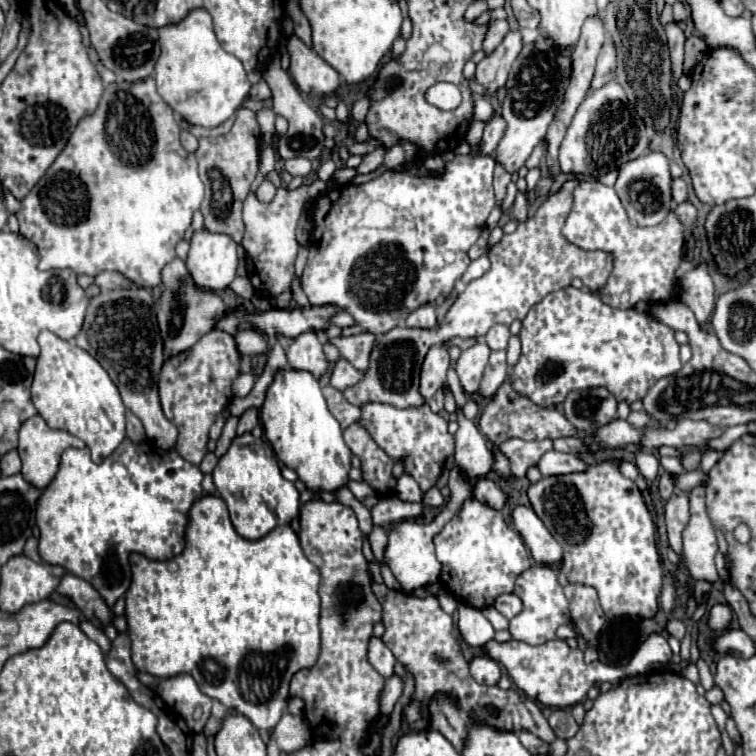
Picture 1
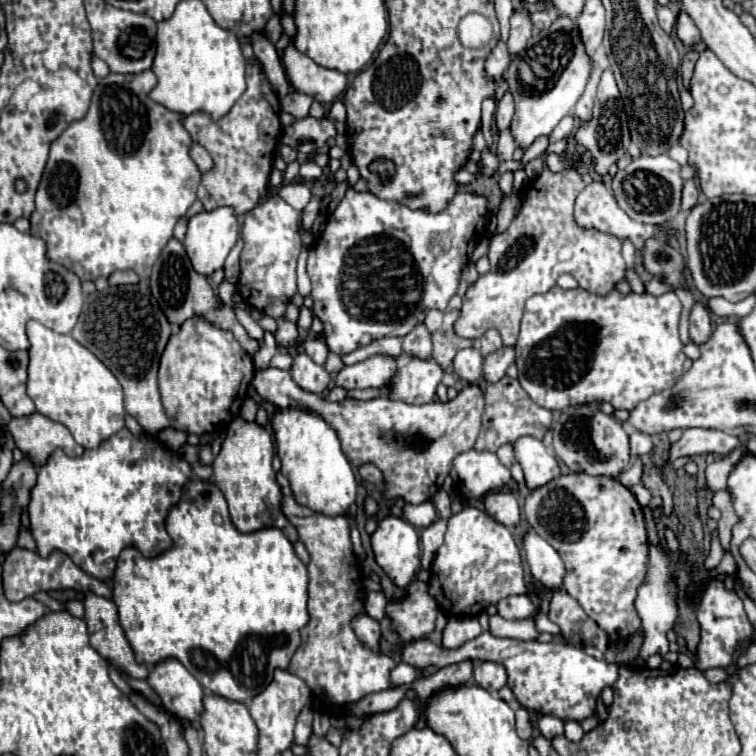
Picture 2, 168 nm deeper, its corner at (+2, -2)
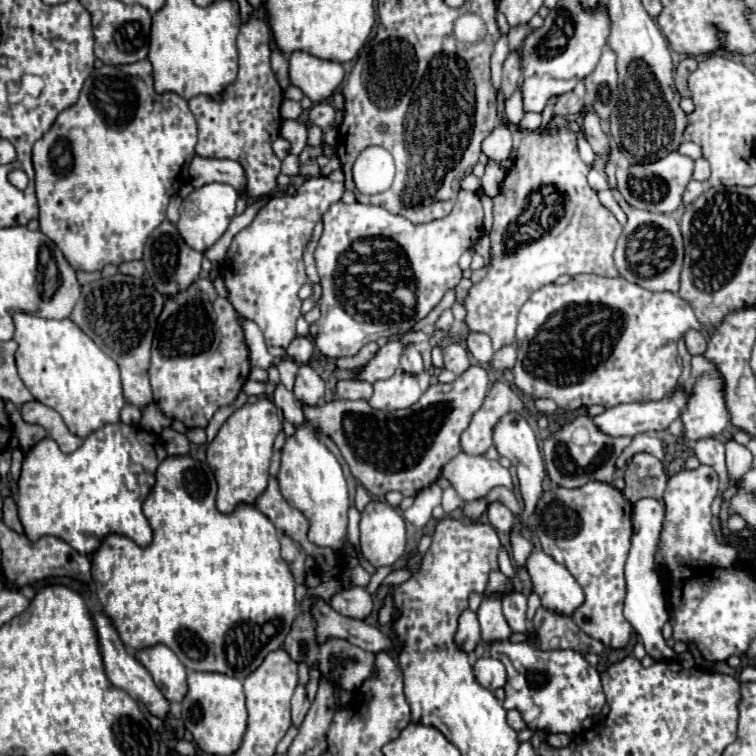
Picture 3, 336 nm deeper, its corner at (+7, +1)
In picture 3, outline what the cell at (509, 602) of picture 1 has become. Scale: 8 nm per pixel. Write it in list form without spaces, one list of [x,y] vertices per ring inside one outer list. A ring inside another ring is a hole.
[[[514,591],[512,595],[504,597],[504,617],[514,633],[526,633],[526,595],[520,591]]]

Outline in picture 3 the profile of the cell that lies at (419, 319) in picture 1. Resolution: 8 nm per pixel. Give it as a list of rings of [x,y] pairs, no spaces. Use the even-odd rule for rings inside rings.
[[[408,345],[402,353],[402,359],[400,359],[400,369],[404,373],[410,373],[414,377],[418,377],[422,371],[424,371],[424,365],[422,365],[422,355],[416,351],[414,345]]]

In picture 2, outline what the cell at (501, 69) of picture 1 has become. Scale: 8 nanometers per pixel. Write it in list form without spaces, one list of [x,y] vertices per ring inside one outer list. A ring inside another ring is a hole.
[[[519,8],[511,16],[511,32],[507,40],[507,52],[509,56],[515,56],[519,50],[525,48],[525,42],[531,38],[531,22],[529,22],[529,12]]]

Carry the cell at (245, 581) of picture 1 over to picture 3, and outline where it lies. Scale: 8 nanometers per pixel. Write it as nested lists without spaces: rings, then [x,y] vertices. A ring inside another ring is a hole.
[[[192,455],[166,457],[158,465],[156,483],[150,489],[150,493],[142,505],[142,511],[154,531],[152,543],[148,547],[138,547],[134,541],[130,541],[124,535],[116,535],[116,533],[106,535],[104,541],[100,543],[100,547],[92,553],[92,579],[96,585],[96,595],[104,607],[104,613],[116,627],[124,645],[130,645],[132,649],[146,649],[156,643],[164,643],[166,647],[170,647],[176,653],[176,657],[182,661],[182,665],[188,671],[220,671],[224,675],[236,675],[238,679],[242,679],[264,661],[264,655],[268,655],[270,651],[280,647],[284,643],[286,635],[290,633],[290,625],[298,615],[296,599],[294,599],[296,585],[294,585],[292,573],[288,571],[288,565],[280,559],[280,543],[278,543],[276,527],[272,525],[272,521],[264,513],[260,513],[254,505],[248,505],[248,503],[240,503],[228,515],[220,513],[216,509],[214,499],[216,499],[216,479],[214,479],[210,467],[204,465],[204,461],[198,461]]]

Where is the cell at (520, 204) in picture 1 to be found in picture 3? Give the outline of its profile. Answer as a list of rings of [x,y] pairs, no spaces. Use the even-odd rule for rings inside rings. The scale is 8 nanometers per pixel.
[[[502,119],[498,123],[498,127],[484,139],[481,146],[482,152],[488,157],[492,157],[494,161],[504,161],[510,155],[512,149],[512,129],[510,125]]]

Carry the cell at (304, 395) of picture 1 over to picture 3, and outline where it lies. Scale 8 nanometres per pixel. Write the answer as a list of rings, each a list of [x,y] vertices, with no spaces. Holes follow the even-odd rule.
[[[296,427],[296,435],[286,439],[282,449],[282,465],[278,471],[278,483],[284,499],[300,509],[308,519],[308,539],[318,547],[328,547],[338,555],[344,553],[346,525],[348,525],[348,487],[342,475],[342,467],[336,457],[326,449],[322,441],[310,431],[310,427]]]

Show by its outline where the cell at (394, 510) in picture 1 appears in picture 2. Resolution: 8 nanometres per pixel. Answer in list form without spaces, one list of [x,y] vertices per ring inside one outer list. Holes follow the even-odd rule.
[[[421,502],[421,504],[405,504],[403,508],[403,518],[409,520],[413,526],[427,528],[431,522],[435,522],[437,512],[431,502]]]

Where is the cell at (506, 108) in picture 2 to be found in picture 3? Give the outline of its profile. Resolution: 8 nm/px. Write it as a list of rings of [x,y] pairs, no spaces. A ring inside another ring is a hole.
[[[514,49],[508,53],[504,65],[502,65],[502,95],[504,99],[508,99],[520,79],[520,53]]]

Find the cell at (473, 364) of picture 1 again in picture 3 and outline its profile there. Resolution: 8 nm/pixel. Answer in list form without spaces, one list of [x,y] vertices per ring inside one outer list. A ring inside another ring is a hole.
[[[458,341],[448,343],[442,347],[442,353],[444,353],[444,369],[462,375],[470,367],[470,355],[462,343]]]

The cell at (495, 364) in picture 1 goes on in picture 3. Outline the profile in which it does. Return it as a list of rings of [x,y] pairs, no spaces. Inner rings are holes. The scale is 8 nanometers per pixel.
[[[508,345],[508,347],[502,347],[500,351],[496,351],[492,369],[512,369],[514,363],[516,363],[516,347]]]

